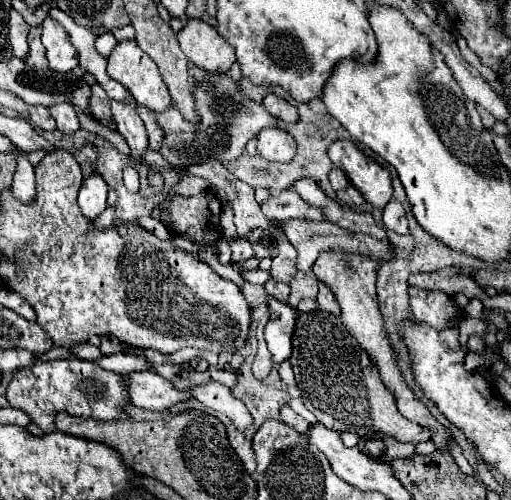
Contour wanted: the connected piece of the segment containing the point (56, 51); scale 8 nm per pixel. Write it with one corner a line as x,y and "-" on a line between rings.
46,17
42,23
42,43
46,47
50,69
66,73
78,65
78,51
70,41
68,31
52,17

